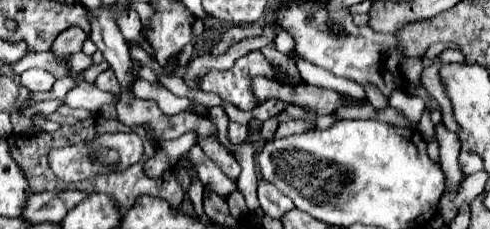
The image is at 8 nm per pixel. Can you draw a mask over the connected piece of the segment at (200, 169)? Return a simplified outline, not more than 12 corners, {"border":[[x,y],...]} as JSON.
{"border":[[195,145],[187,155],[205,189],[226,198],[237,189]]}

